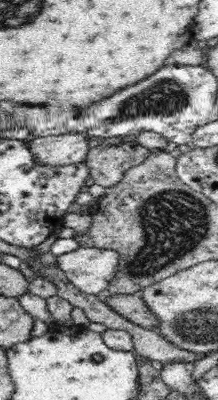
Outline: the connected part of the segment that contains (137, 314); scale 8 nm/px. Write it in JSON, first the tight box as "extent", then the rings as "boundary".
{"extent":[107,293,163,330],"boundary":[[[140,293],[107,298],[107,304],[125,318],[133,321],[139,326],[158,330],[163,326],[161,318],[149,308],[140,297]]]}

